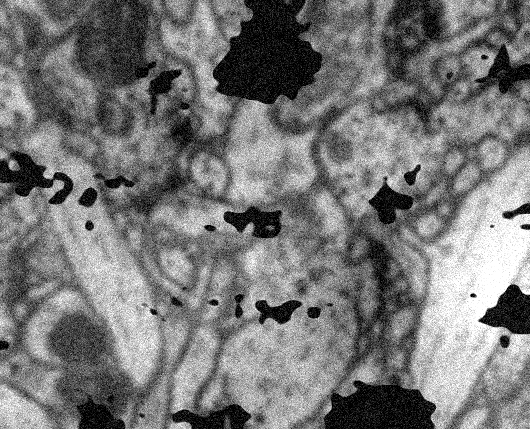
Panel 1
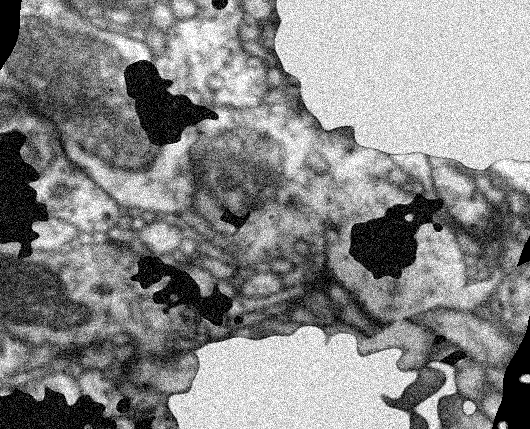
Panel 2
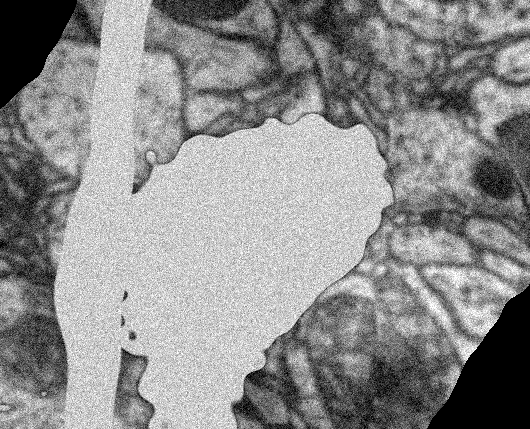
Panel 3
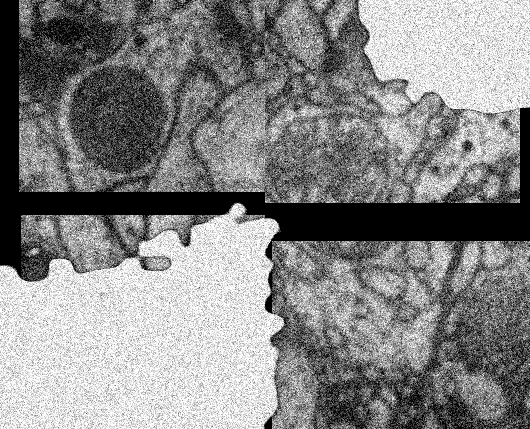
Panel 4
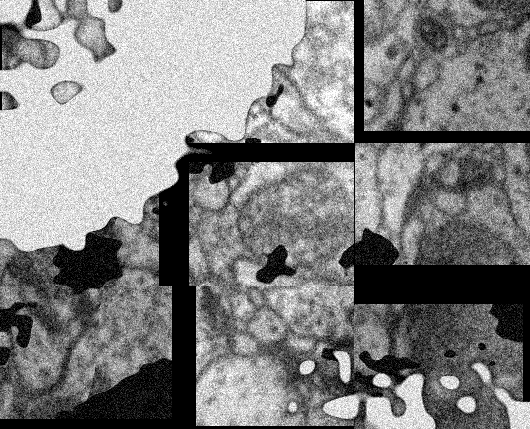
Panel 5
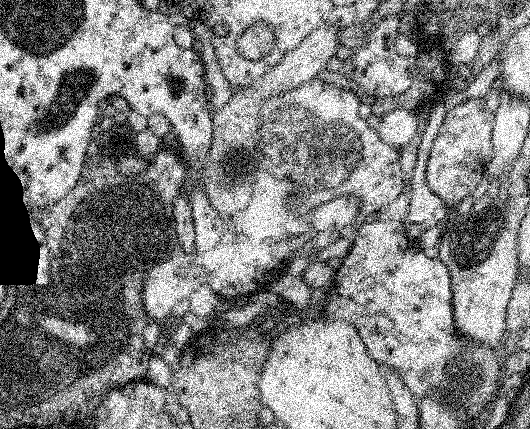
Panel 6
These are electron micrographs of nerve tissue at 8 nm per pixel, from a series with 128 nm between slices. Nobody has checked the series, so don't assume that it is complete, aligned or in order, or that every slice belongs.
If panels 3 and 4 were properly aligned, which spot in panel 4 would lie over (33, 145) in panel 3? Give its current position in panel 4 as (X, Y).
(315, 425)

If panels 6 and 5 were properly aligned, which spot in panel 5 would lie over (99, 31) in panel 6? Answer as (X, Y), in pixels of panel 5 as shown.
(505, 75)

